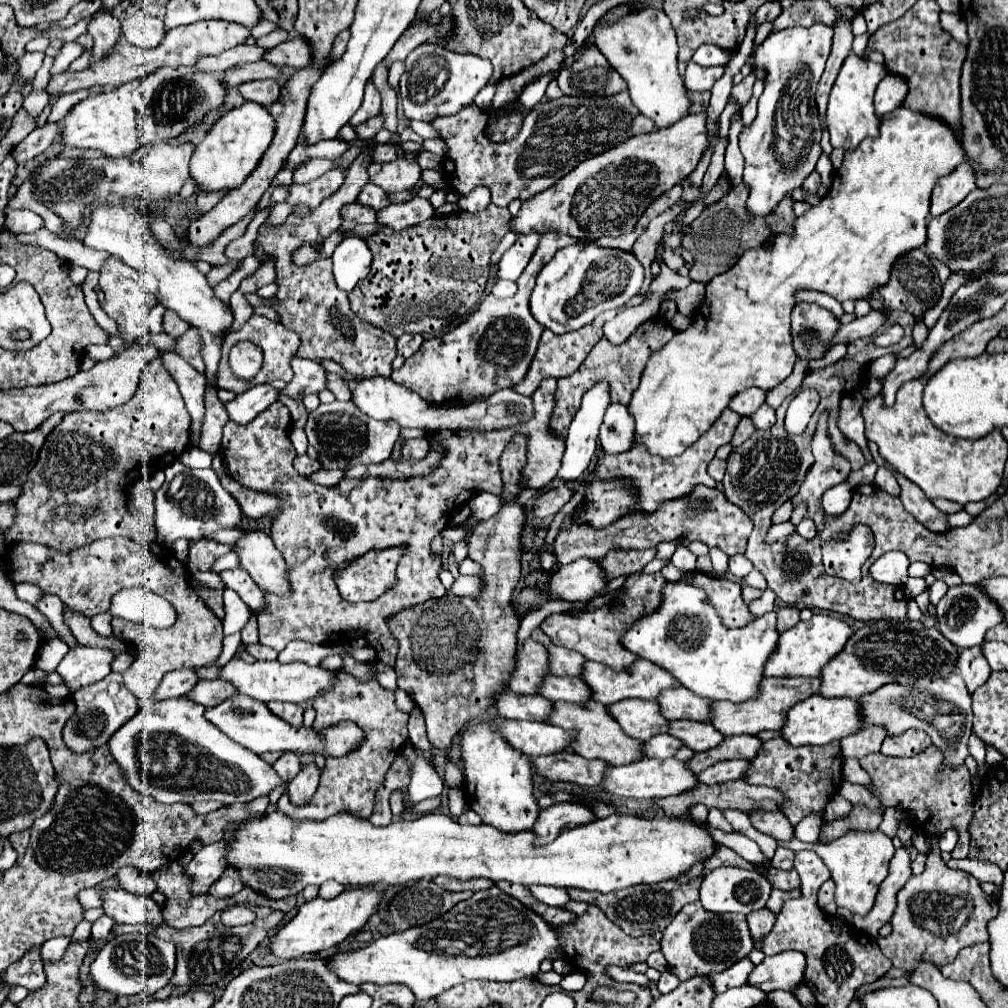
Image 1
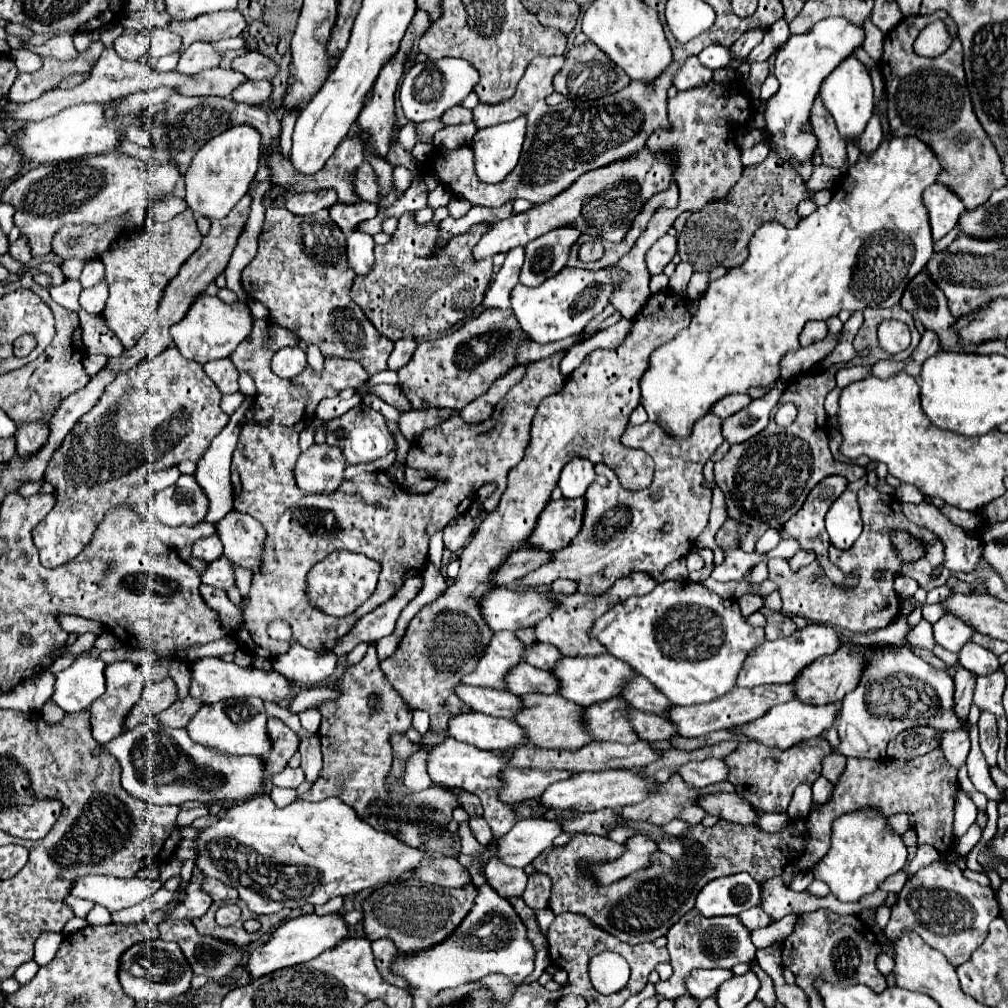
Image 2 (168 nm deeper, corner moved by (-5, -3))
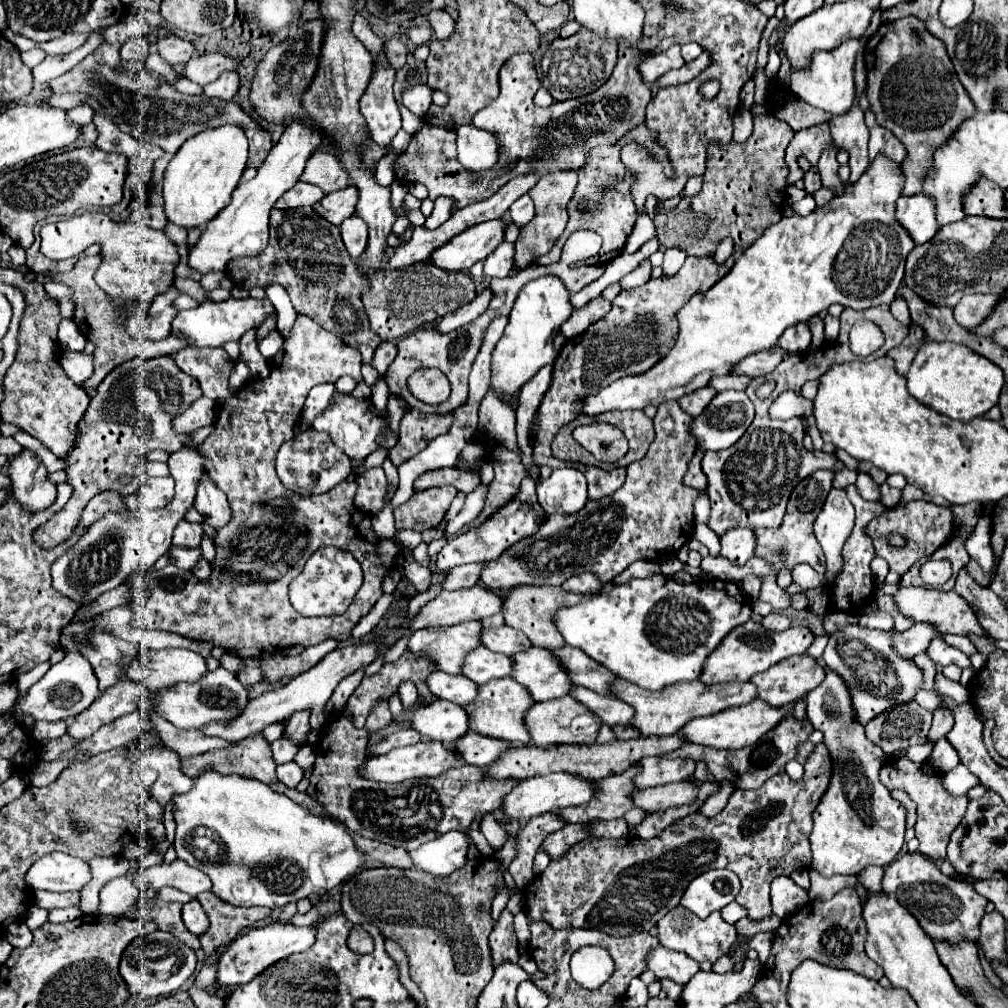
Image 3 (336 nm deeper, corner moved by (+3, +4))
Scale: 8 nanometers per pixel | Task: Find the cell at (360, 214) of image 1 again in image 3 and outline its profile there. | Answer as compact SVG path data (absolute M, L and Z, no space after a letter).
M347 186L345 190L325 194L319 202L313 204L313 210L331 224L339 226L345 218L355 214L357 198L359 198L359 190L355 186Z

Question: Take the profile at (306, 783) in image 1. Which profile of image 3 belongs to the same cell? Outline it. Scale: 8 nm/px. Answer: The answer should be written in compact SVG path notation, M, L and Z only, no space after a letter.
M299 710L299 712L293 712L289 722L287 722L287 736L291 740L297 740L299 744L307 744L307 732L311 730L309 726L309 714L311 710Z

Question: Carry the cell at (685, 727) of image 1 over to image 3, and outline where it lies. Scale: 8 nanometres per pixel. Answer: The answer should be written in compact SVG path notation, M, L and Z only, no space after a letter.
M575 684L575 688L571 688L569 696L575 698L577 702L581 702L583 706L587 706L605 724L609 724L609 726L613 726L613 724L629 726L629 720L633 716L633 708L629 704L625 704L623 700L617 700L613 696L601 696L597 692L587 690L587 688L579 688L577 684Z

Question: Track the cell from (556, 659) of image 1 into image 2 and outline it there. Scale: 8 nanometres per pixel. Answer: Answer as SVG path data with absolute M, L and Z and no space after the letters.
M535 643L535 645L527 647L527 663L535 665L537 669L553 671L559 659L563 659L563 655L559 653L557 647L553 647L549 643Z

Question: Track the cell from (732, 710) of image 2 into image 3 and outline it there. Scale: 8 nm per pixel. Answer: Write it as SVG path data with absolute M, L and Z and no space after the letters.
M615 680L611 684L611 694L635 708L635 716L631 718L631 726L641 732L641 736L671 736L677 734L679 728L697 716L711 716L725 708L747 704L757 698L757 688L749 682L721 682L721 684L703 684L699 680L671 684L663 690L651 692L639 688L627 680Z

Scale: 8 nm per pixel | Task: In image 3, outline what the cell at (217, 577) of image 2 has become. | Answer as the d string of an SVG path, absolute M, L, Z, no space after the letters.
M177 546L169 548L169 562L187 572L193 570L199 556L201 556L201 548L177 548Z

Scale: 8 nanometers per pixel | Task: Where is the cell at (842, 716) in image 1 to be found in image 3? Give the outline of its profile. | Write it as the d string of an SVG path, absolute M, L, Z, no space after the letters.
M753 700L749 704L741 704L737 708L727 708L725 712L717 712L713 716L701 716L695 720L689 720L681 730L679 736L691 744L701 744L709 748L721 748L721 750L737 750L745 748L749 744L755 744L763 732L769 732L779 724L779 720L793 710L793 704L783 708L771 708L769 704L763 704L761 700Z

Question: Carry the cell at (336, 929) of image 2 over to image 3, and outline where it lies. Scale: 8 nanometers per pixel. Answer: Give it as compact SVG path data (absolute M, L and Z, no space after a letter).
M267 924L263 928L251 928L243 936L235 938L227 950L221 954L217 962L217 976L215 982L221 986L239 986L251 982L257 974L261 974L265 968L275 964L281 958L287 958L297 952L305 952L315 942L315 928L313 926L291 926L291 924Z

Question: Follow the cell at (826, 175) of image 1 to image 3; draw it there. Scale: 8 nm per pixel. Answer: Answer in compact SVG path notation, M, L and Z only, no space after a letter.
M807 194L802 200L792 204L795 215L807 216L816 208L816 202L812 195Z

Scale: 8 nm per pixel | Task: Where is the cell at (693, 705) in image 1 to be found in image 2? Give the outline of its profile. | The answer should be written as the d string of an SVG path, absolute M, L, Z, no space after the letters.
M637 677L633 679L623 695L621 695L633 709L645 711L645 713L655 713L655 715L665 715L671 709L671 701L659 691L655 689L655 685L651 685L645 677Z

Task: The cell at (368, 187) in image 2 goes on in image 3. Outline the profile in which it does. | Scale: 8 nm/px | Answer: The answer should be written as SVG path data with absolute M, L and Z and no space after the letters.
M315 150L309 156L299 180L315 184L323 192L335 192L349 186L349 174L341 166L341 162L325 150Z

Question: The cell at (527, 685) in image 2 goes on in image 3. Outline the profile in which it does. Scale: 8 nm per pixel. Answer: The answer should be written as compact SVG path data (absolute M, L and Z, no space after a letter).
M483 646L471 650L461 666L461 674L475 684L485 684L493 678L505 678L511 672L511 658L491 652Z

